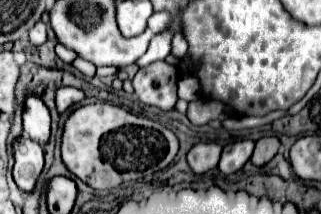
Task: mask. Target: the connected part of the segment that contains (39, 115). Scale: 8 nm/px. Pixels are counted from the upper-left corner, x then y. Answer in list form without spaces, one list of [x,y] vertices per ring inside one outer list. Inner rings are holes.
[[[28,93],[22,113],[22,131],[40,143],[50,139],[50,113],[38,93]]]

